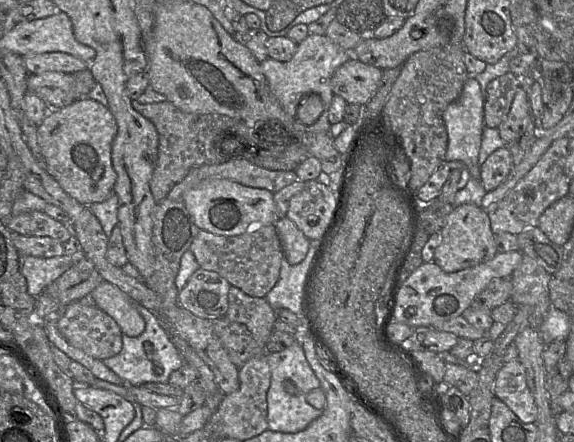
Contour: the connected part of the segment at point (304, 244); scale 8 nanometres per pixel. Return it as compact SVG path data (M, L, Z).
M287 216L275 222L284 257L290 264L298 264L304 260L310 246L310 240Z

